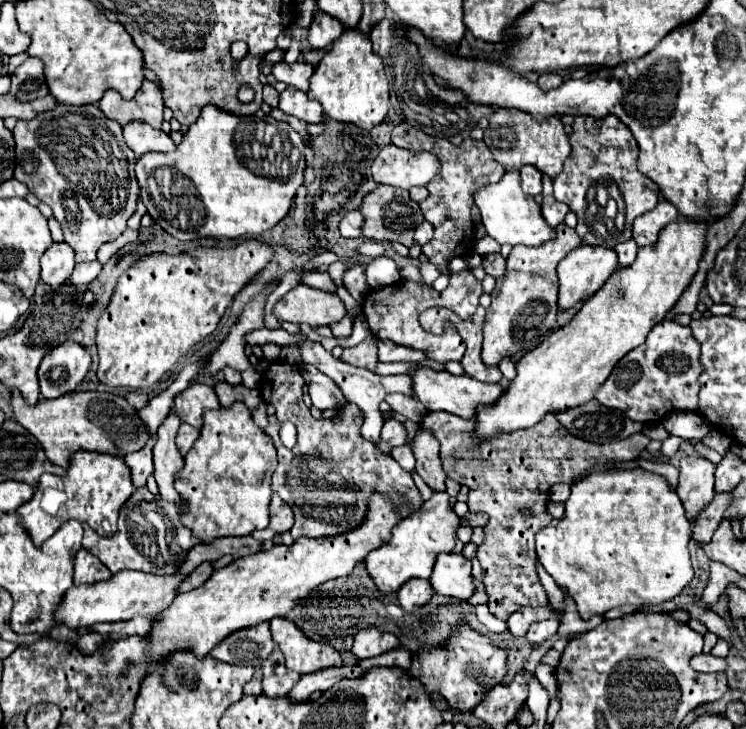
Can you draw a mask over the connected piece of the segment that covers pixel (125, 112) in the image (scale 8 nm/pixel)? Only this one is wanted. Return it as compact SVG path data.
M144 81L144 87L132 101L120 99L116 91L106 91L100 101L100 109L108 119L120 123L122 127L132 121L144 121L154 129L160 129L164 103L160 99L160 87L156 87L152 81Z

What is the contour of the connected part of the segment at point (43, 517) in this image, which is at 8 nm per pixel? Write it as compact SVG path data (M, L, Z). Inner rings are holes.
M78 451L76 455L72 455L72 467L68 467L64 477L56 477L50 473L42 475L34 497L28 503L24 503L16 511L16 515L20 515L20 525L30 535L36 547L40 547L52 533L56 533L70 519L88 523L98 535L112 537L116 533L118 511L130 499L132 493L134 487L124 457Z

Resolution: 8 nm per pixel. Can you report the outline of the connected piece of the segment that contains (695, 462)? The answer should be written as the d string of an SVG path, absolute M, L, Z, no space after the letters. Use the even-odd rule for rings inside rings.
M704 457L680 459L678 495L684 503L686 515L692 521L714 497L714 463Z

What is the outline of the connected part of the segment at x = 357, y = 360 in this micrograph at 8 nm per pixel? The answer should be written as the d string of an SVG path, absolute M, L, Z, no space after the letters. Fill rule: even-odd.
M370 335L370 337L364 339L360 345L344 349L344 353L342 353L340 359L342 359L344 363L352 365L352 367L362 367L362 369L370 369L370 371L372 371L372 369L376 367L376 363L378 363L374 337Z

